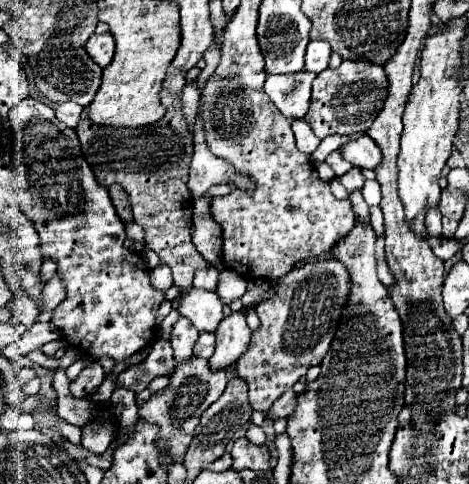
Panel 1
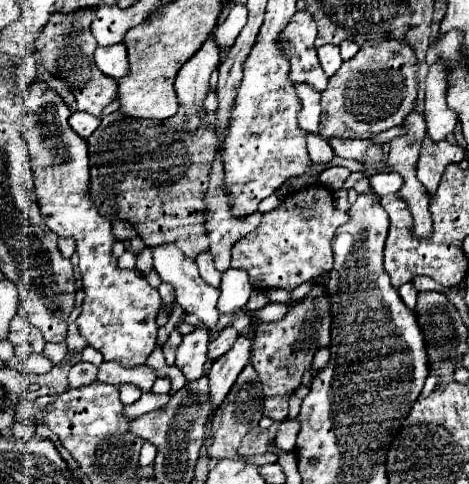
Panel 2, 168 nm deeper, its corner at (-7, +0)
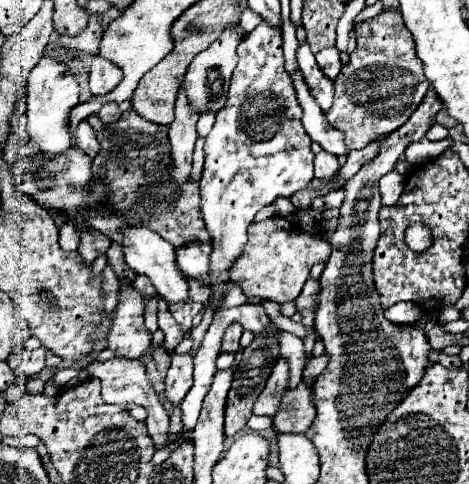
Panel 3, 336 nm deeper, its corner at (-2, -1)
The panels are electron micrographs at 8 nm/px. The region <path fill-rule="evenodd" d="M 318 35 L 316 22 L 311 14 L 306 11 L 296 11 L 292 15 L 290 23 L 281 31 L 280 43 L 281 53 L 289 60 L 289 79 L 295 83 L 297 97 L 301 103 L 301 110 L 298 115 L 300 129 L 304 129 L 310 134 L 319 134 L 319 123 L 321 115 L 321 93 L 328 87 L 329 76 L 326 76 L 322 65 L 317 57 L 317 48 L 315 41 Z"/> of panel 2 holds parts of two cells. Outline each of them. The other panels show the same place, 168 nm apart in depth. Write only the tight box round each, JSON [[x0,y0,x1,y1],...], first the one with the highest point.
[[281,11,328,93],[295,83,321,134]]

